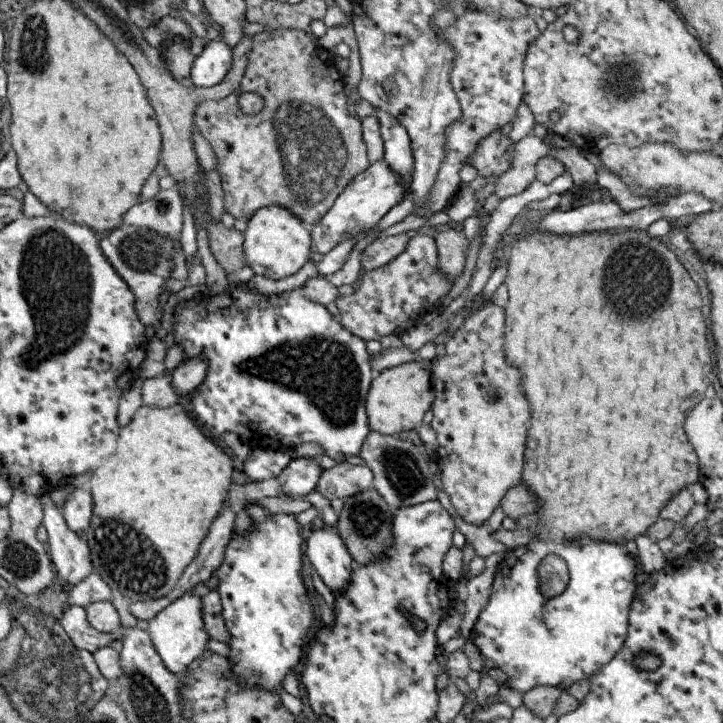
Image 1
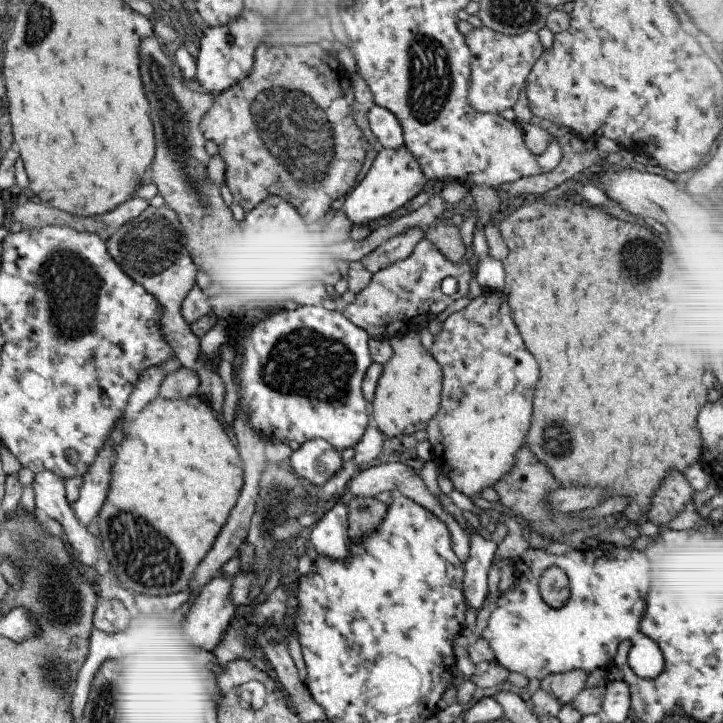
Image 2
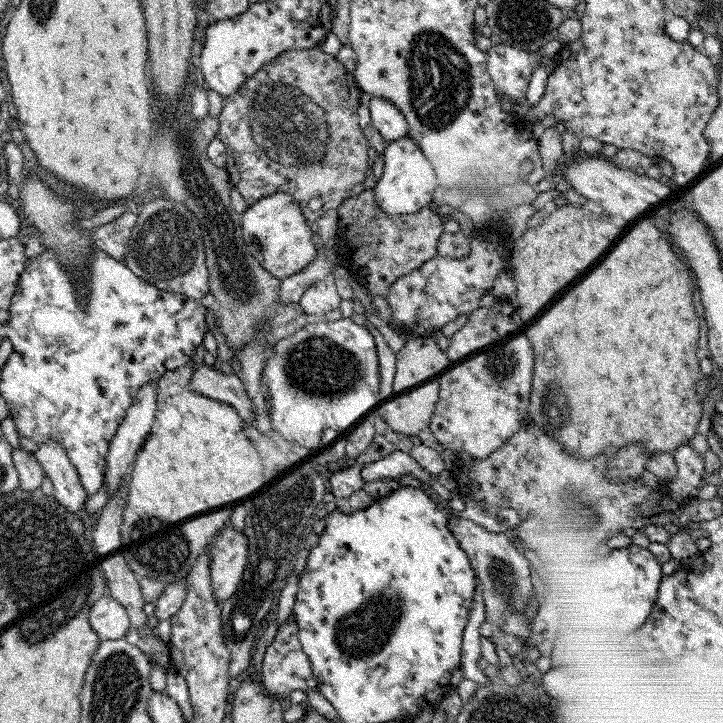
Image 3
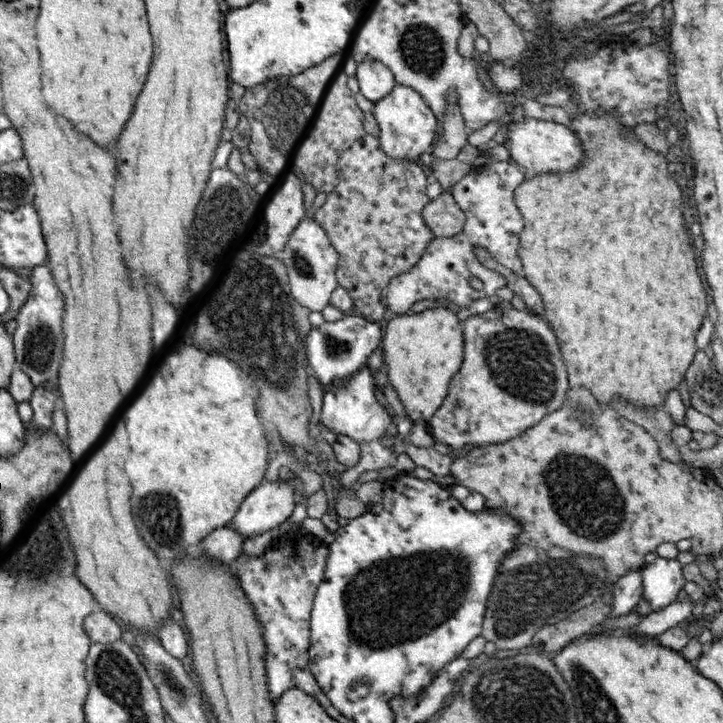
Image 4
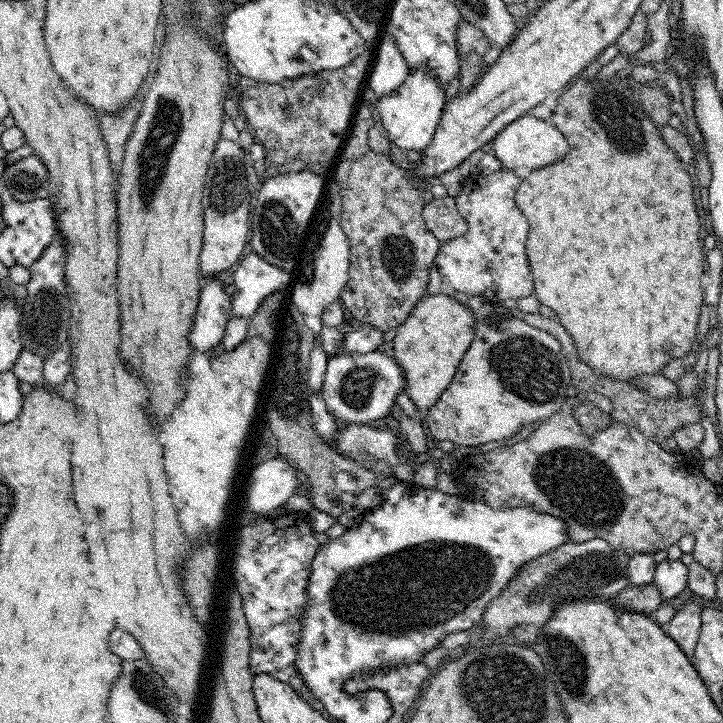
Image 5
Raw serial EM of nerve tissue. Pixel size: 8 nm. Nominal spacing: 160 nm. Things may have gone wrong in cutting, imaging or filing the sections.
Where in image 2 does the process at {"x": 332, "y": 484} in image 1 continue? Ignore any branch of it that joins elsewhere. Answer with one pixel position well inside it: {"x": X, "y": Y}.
{"x": 397, "y": 478}

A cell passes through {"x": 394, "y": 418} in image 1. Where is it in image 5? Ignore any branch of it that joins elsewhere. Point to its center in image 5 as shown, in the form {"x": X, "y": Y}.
{"x": 430, "y": 344}

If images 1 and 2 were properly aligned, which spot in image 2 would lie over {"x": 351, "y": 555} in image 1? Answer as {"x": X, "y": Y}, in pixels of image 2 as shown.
{"x": 351, "y": 555}

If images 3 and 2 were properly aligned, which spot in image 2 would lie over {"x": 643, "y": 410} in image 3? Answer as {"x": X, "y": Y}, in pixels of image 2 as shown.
{"x": 649, "y": 418}

